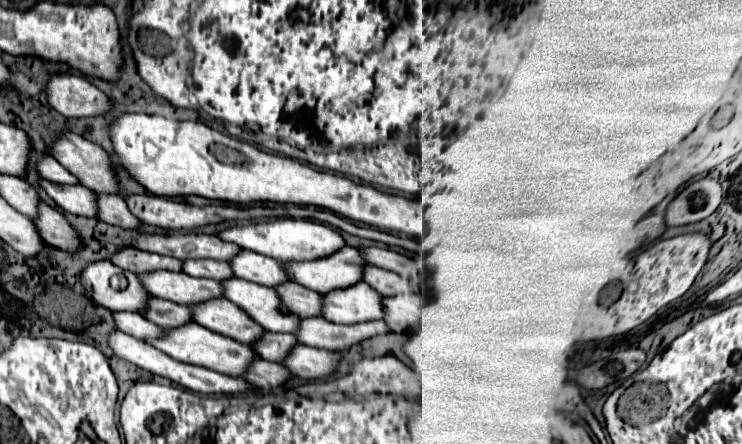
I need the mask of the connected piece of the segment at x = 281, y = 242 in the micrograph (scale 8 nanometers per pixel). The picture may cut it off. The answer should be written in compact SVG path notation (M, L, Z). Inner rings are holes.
M278 218L272 222L260 222L260 224L246 224L246 226L238 226L238 228L226 228L224 232L220 232L220 238L226 242L234 242L246 250L276 258L280 262L308 262L308 260L318 260L318 258L326 258L334 252L338 252L340 248L346 246L344 238L340 232L336 232L334 228L320 224L320 222L312 222L312 220L294 220L294 218Z

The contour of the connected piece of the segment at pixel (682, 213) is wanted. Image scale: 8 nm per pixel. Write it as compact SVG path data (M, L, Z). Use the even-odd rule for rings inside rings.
M702 178L688 184L666 208L666 224L682 226L708 218L722 200L718 180Z

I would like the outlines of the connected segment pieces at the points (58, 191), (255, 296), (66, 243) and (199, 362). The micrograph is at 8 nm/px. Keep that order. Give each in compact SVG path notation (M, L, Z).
M42 180L40 184L62 210L86 218L98 218L98 196L86 186L82 184L62 186L62 184L52 184L48 180Z
M232 278L224 280L224 298L238 304L246 310L262 328L268 332L290 332L294 334L300 328L300 316L288 312L274 288L260 286L248 280Z
M40 204L38 220L34 220L38 226L40 236L50 244L64 252L78 252L82 248L80 234L74 230L74 226L64 218L62 212L56 208L50 208L48 204Z
M190 322L186 326L174 328L174 330L166 330L164 338L148 340L148 344L156 346L158 350L166 352L168 356L172 356L180 362L190 362L190 364L196 364L196 366L204 366L204 368L210 368L210 370L216 370L216 372L222 372L222 374L228 374L228 376L242 376L250 368L250 364L254 360L258 360L258 354L254 352L252 346L240 344L240 342L228 338L228 336L210 332L208 328L204 328L196 322Z

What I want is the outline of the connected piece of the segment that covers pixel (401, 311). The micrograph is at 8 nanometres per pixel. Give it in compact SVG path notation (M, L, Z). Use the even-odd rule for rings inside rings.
M404 294L394 298L384 298L384 322L392 328L392 332L400 334L414 334L418 326L418 316L422 310L422 296L418 294Z

